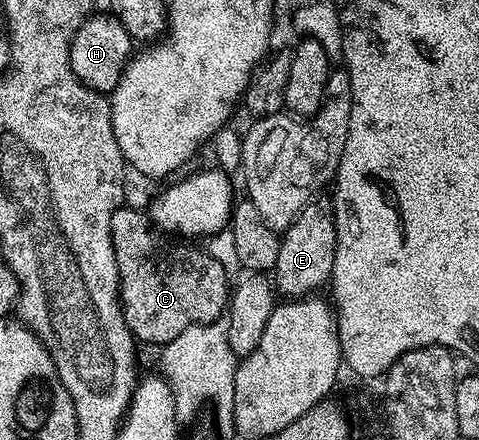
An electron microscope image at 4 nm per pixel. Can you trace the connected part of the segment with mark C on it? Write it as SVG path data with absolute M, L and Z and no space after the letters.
M122 205L111 217L111 241L121 282L121 314L134 340L164 345L175 341L183 329L200 323L216 323L226 314L231 294L230 275L219 261L210 257L208 250L197 245L174 241L158 231L144 210L136 211L130 205Z

